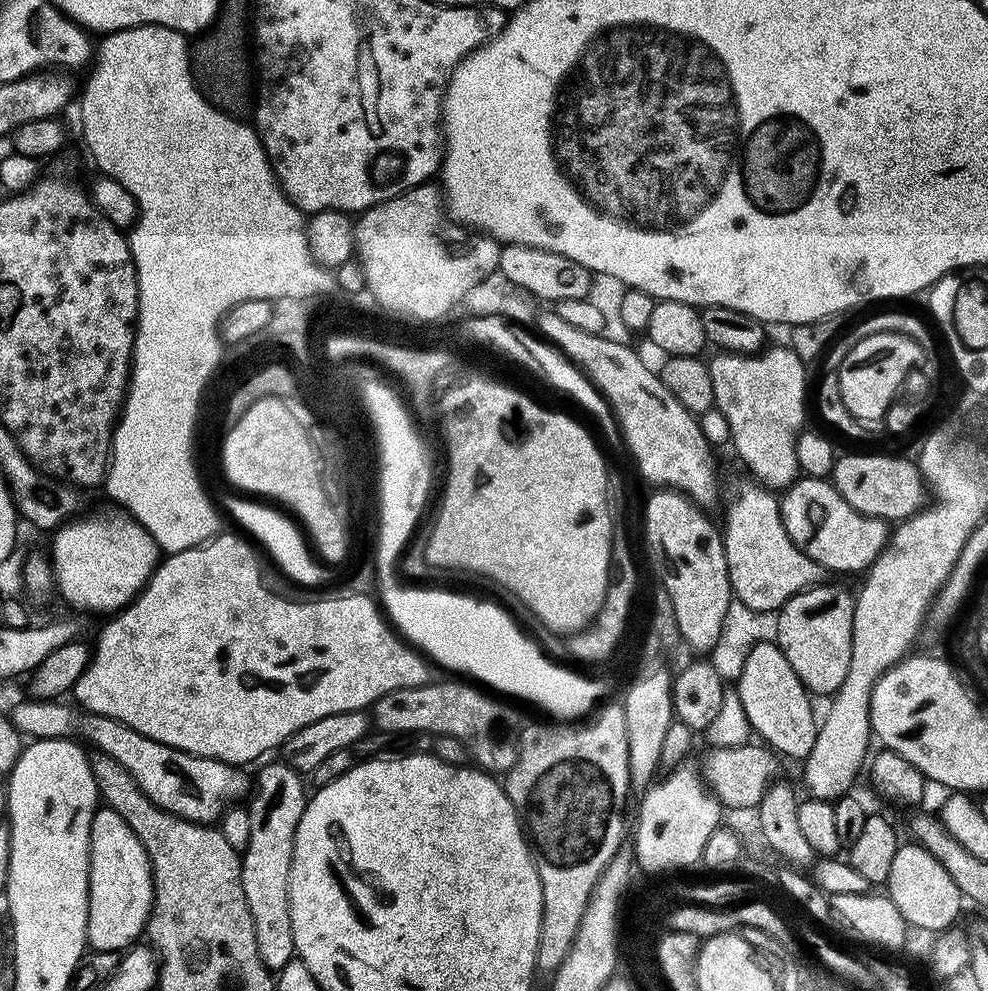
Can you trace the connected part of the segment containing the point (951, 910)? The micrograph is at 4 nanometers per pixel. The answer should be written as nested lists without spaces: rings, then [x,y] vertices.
[[[901,843],[897,847],[890,866],[886,894],[913,929],[921,928],[924,932],[940,934],[955,925],[952,923],[960,912],[961,892],[937,858],[932,857],[920,844],[909,843]]]

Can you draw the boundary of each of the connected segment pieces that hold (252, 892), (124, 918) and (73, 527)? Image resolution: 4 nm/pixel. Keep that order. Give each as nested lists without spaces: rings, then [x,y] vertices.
[[[277,762],[277,764],[268,764],[261,770],[257,776],[254,776],[254,787],[250,792],[250,799],[247,801],[246,807],[250,814],[250,842],[242,849],[240,858],[240,869],[242,870],[242,890],[246,893],[246,906],[250,906],[250,918],[254,918],[254,938],[258,942],[258,954],[262,954],[262,962],[273,970],[285,968],[291,960],[296,956],[296,947],[294,946],[294,930],[290,926],[290,866],[294,858],[294,838],[298,830],[298,822],[304,813],[304,805],[306,803],[306,791],[304,792],[304,784],[301,773],[292,769],[289,764]]]
[[[100,806],[93,816],[90,826],[89,844],[89,922],[87,947],[97,952],[119,953],[137,943],[139,936],[145,935],[148,916],[152,912],[154,886],[152,885],[152,863],[134,830],[114,814],[107,806]]]
[[[115,510],[109,516],[84,516],[69,519],[55,529],[56,537],[52,540],[52,573],[56,576],[56,592],[72,608],[81,608],[84,612],[108,612],[115,614],[131,604],[136,595],[156,570],[161,559],[161,549],[156,546],[156,539],[143,526],[123,511]]]

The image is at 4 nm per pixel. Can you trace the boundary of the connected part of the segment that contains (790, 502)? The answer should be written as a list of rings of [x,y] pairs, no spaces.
[[[819,476],[798,478],[788,485],[779,497],[779,503],[781,522],[785,526],[786,534],[814,562],[827,568],[829,573],[863,573],[871,568],[874,559],[872,532],[880,532],[886,528],[885,521],[859,513],[854,506],[848,505],[831,479]]]

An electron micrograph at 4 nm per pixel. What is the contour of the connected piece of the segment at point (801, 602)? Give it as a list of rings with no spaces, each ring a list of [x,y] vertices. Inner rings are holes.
[[[827,582],[794,594],[778,611],[775,643],[780,645],[786,662],[794,666],[794,674],[798,674],[804,687],[817,697],[831,697],[840,689],[842,682],[846,682],[852,653],[855,605],[851,591],[848,593],[834,582]]]

